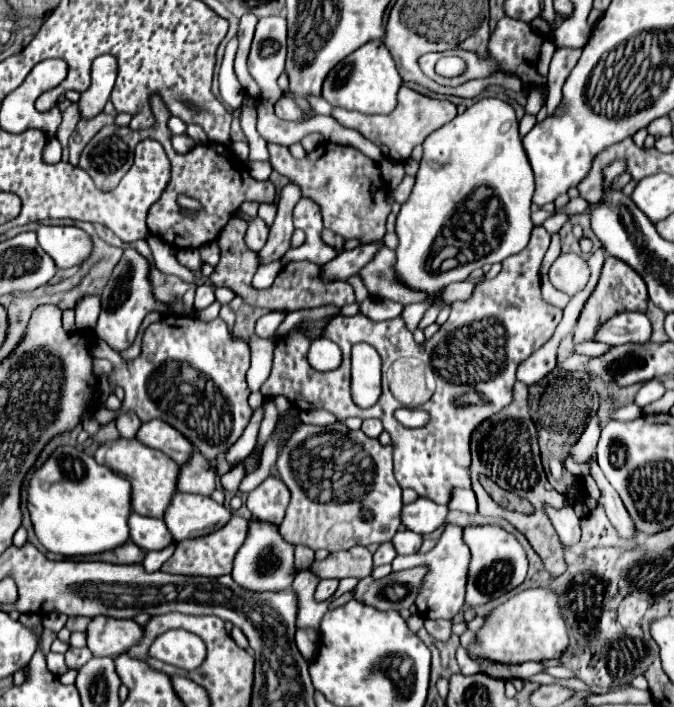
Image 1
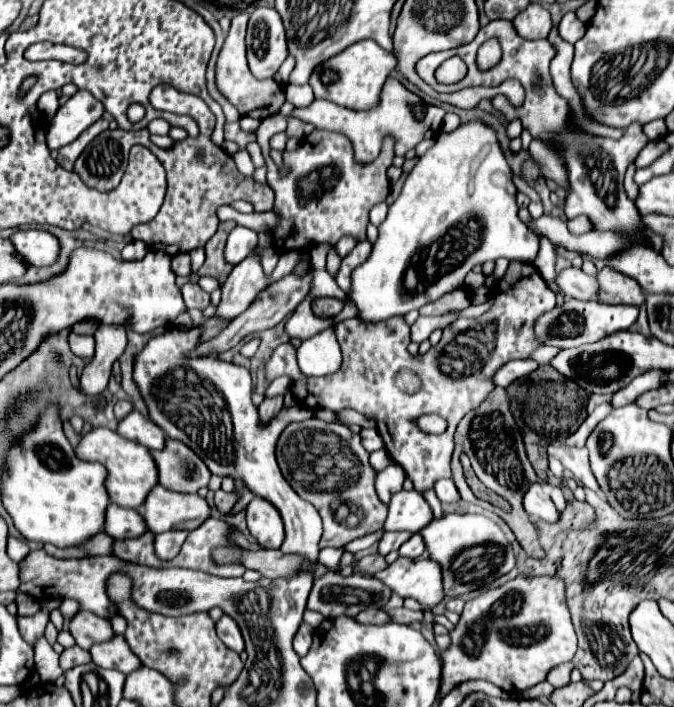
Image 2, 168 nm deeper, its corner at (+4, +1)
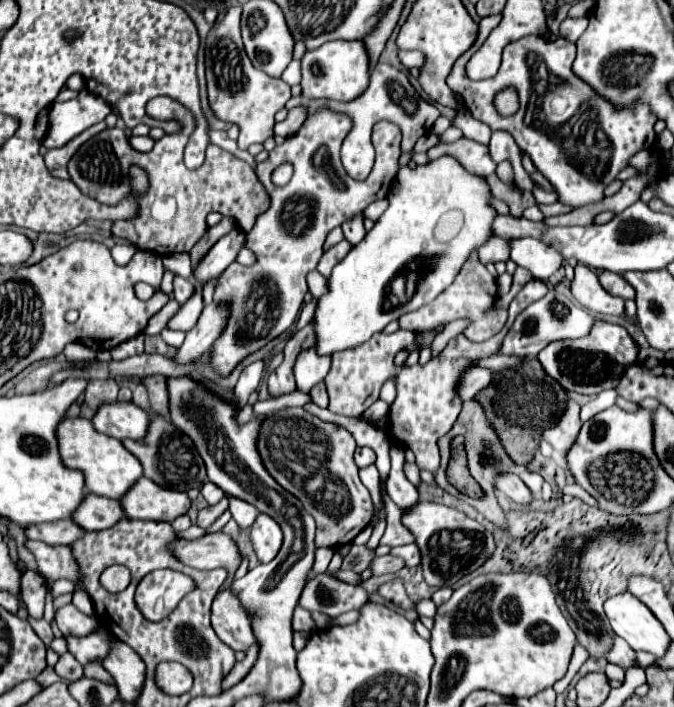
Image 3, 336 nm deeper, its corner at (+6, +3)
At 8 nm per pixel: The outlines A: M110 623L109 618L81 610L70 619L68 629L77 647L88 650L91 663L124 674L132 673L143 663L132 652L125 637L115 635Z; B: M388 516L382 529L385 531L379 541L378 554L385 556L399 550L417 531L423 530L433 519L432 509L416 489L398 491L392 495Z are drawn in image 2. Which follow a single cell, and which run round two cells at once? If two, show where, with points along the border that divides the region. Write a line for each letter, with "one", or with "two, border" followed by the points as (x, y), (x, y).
A: two, border (114, 636), (106, 641), (95, 642), (86, 649)
B: two, border (385, 532), (408, 530), (412, 534)

